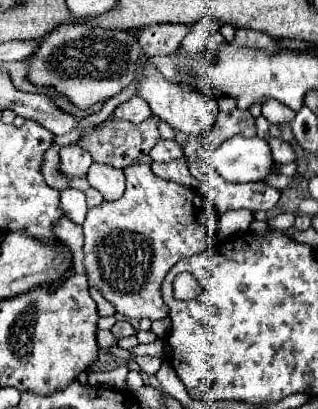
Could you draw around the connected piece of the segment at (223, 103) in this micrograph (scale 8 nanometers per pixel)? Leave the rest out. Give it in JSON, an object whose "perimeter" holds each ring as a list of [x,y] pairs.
{"perimeter":[[[218,96],[218,120],[216,124],[200,136],[200,144],[208,150],[216,150],[224,140],[230,140],[232,136],[244,136],[244,138],[252,138],[256,136],[256,118],[246,112],[240,110],[236,100],[230,96]]]}

